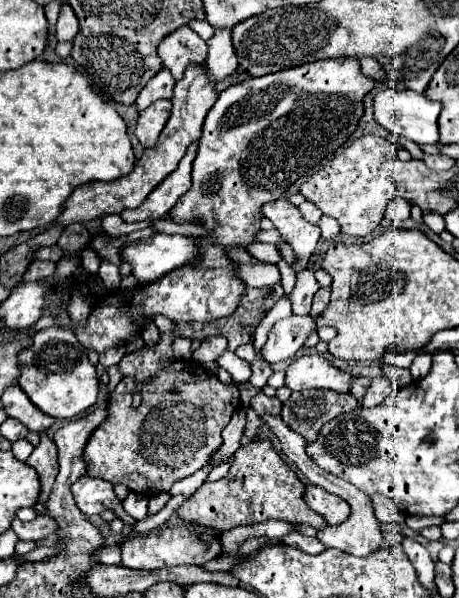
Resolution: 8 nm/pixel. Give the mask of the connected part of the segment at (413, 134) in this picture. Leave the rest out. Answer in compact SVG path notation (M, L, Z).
M394 88L382 90L374 98L374 120L384 126L390 134L404 136L416 144L438 144L438 114L440 114L440 104L426 100L424 94L418 94L414 90L404 90L398 92Z

